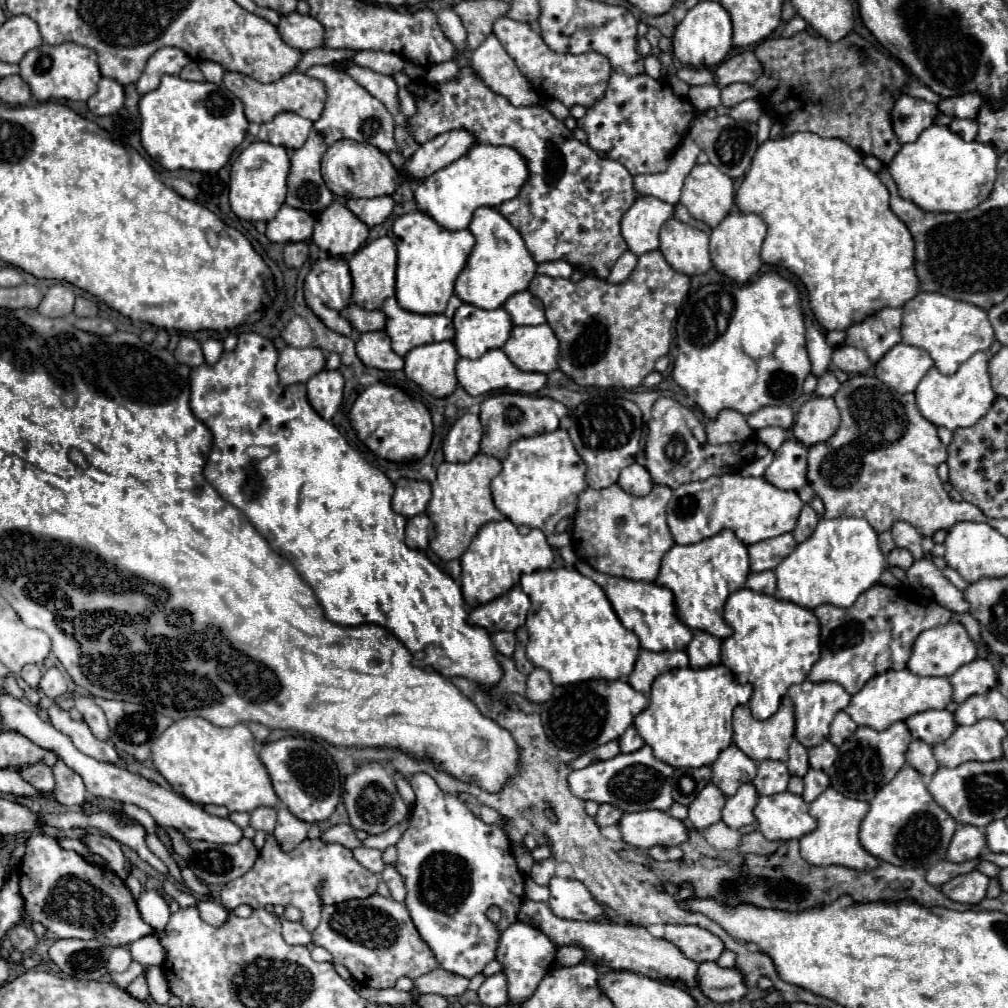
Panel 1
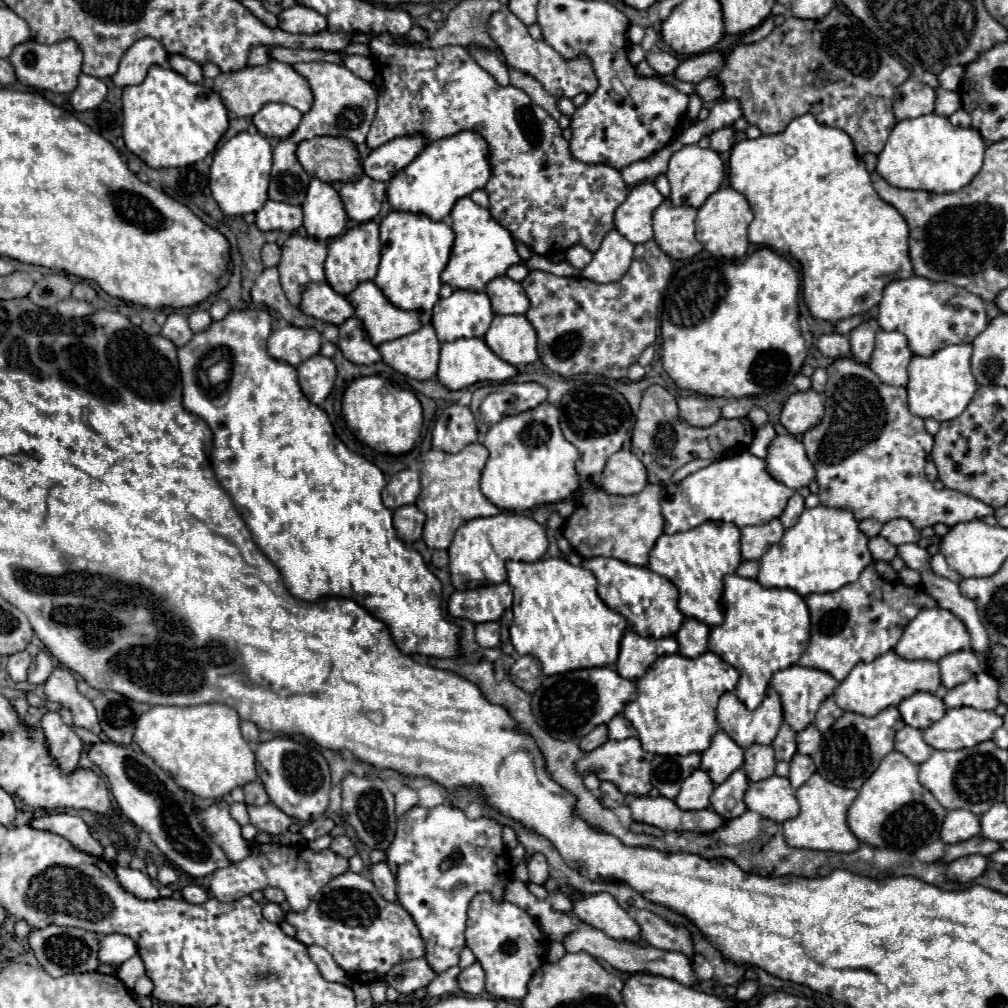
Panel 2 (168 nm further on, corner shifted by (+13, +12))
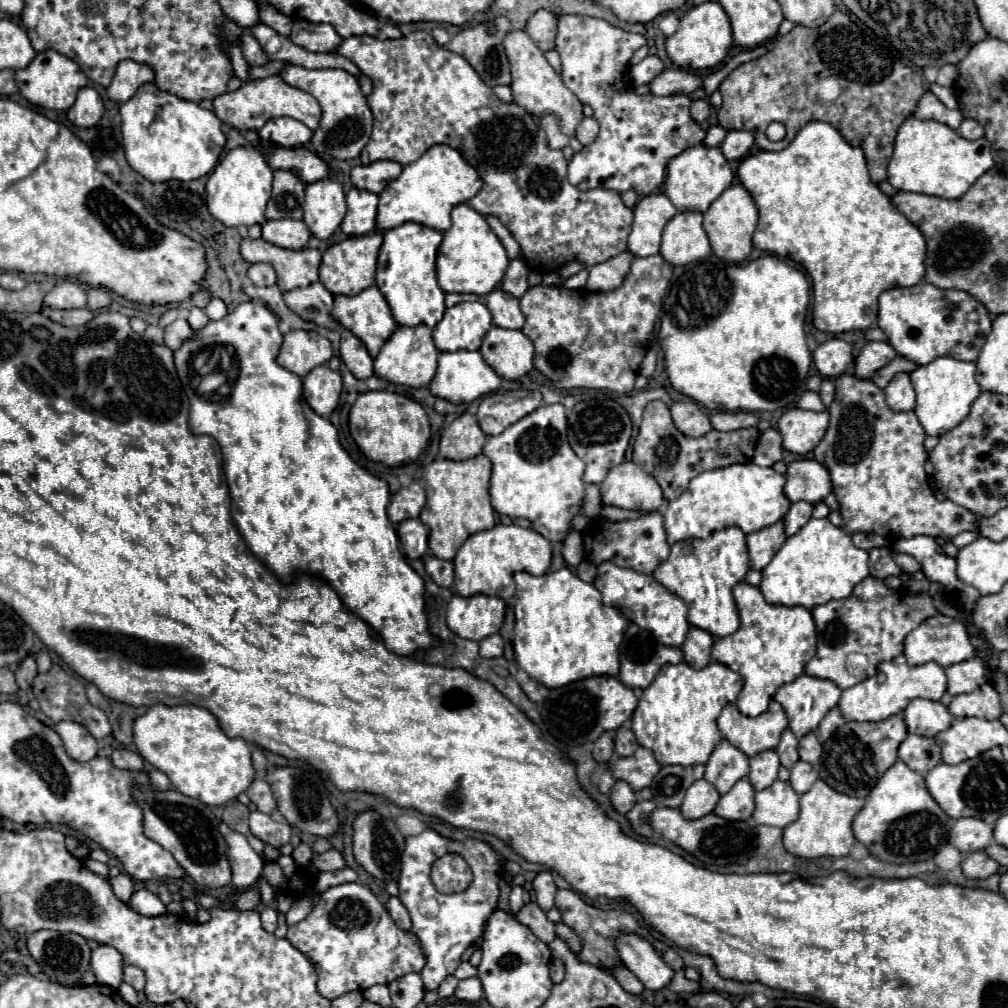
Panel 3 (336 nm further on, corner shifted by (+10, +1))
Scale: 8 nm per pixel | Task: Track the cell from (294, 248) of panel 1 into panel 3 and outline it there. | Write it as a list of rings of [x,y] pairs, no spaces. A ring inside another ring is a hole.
[[[255,263],[249,267],[247,277],[257,285],[257,287],[265,287],[265,285],[273,285],[275,283],[275,269],[269,263]]]

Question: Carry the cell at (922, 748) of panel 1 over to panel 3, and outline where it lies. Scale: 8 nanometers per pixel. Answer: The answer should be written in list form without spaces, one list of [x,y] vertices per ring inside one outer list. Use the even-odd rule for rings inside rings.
[[[909,735],[901,745],[899,745],[899,759],[913,771],[927,775],[935,765],[939,765],[941,759],[941,749],[931,737],[921,737],[921,735]]]

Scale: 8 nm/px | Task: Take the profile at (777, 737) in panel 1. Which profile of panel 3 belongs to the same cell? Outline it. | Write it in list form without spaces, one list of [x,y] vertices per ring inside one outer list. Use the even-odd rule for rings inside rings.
[[[775,699],[769,703],[769,709],[757,717],[747,717],[735,703],[729,703],[723,707],[717,725],[731,745],[741,749],[747,757],[753,757],[779,745],[779,737],[787,729],[787,717]]]

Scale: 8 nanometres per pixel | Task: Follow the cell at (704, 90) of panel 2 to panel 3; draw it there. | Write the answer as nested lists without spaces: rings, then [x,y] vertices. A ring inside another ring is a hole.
[[[705,99],[693,101],[693,103],[691,103],[691,117],[693,117],[697,123],[703,123],[703,121],[709,117],[709,103],[707,103]]]

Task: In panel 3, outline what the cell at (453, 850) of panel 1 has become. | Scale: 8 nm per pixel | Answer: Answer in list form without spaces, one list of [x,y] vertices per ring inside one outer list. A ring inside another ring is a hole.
[[[425,829],[421,835],[407,837],[405,853],[401,859],[401,877],[399,877],[399,899],[407,907],[413,927],[411,933],[421,943],[421,949],[425,953],[425,967],[421,971],[421,979],[427,991],[433,991],[439,987],[439,983],[453,975],[457,965],[461,963],[461,955],[469,945],[481,945],[483,941],[483,929],[487,925],[487,917],[497,907],[499,899],[499,879],[501,879],[501,867],[499,867],[499,855],[479,839],[465,839],[465,841],[451,841],[435,833],[433,829]],[[445,853],[463,853],[465,861],[473,869],[473,883],[463,893],[443,895],[435,889],[431,883],[431,865],[437,857],[443,857]]]

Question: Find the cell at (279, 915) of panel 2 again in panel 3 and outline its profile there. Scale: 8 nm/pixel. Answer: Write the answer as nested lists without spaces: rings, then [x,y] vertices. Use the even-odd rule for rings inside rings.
[[[265,907],[261,909],[261,923],[263,923],[263,929],[267,933],[273,933],[277,929],[277,911],[273,907]]]

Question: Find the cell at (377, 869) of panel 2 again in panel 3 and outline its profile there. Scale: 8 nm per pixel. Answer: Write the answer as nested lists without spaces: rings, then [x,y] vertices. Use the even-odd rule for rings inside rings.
[[[391,897],[391,899],[389,899],[387,911],[389,911],[391,919],[399,925],[399,929],[411,931],[411,917],[409,917],[409,911],[405,909],[405,905],[403,905],[397,897]]]

